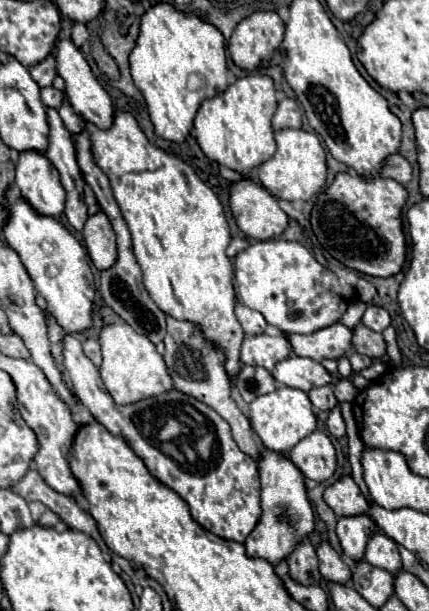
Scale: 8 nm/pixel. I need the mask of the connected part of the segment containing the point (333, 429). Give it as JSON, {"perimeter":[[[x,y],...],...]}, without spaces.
{"perimeter":[[[333,408],[329,412],[329,418],[327,418],[327,430],[331,432],[331,436],[335,438],[341,438],[345,436],[345,422],[343,422],[343,416],[341,416],[341,408]]]}

